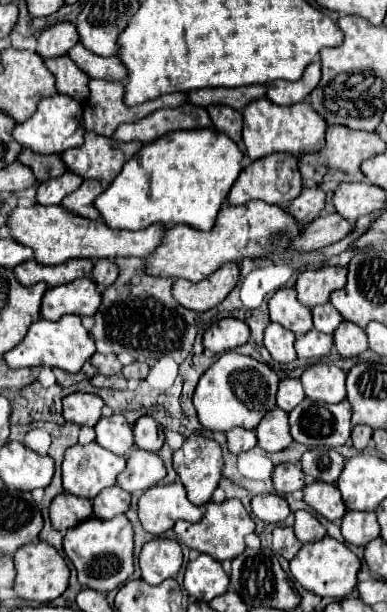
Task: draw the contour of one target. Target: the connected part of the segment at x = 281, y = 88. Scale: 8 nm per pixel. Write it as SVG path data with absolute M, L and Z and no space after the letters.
M314 61L304 69L304 75L298 81L272 81L266 85L266 97L276 105L294 105L304 101L308 93L320 81L320 63Z

